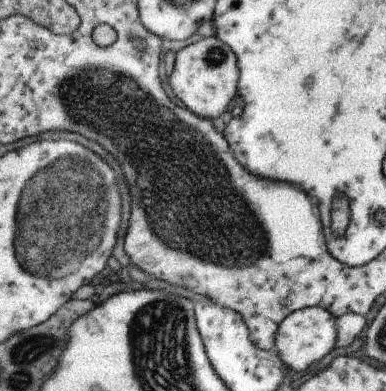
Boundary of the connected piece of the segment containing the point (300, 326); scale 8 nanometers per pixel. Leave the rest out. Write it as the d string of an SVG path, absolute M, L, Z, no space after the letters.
M307 307L290 312L281 321L275 334L273 350L279 353L288 372L305 370L307 366L315 364L315 362L323 358L327 352L334 348L335 319L335 316L329 313L327 309Z

